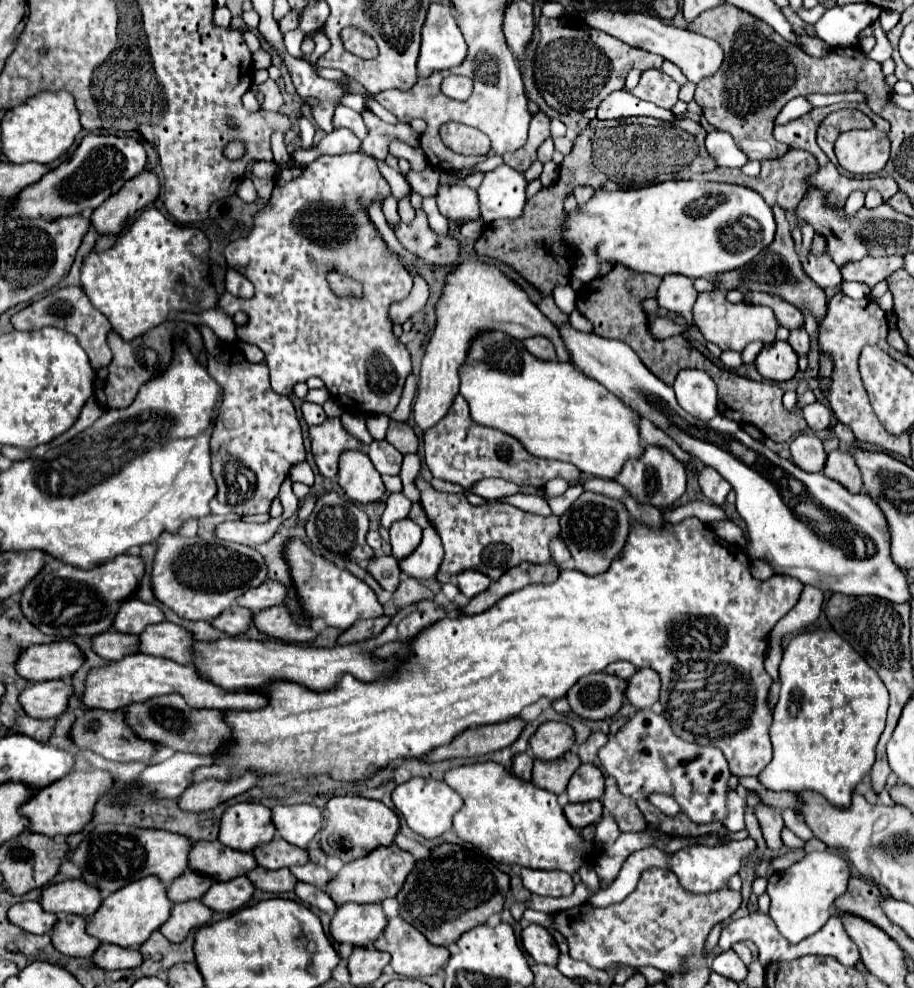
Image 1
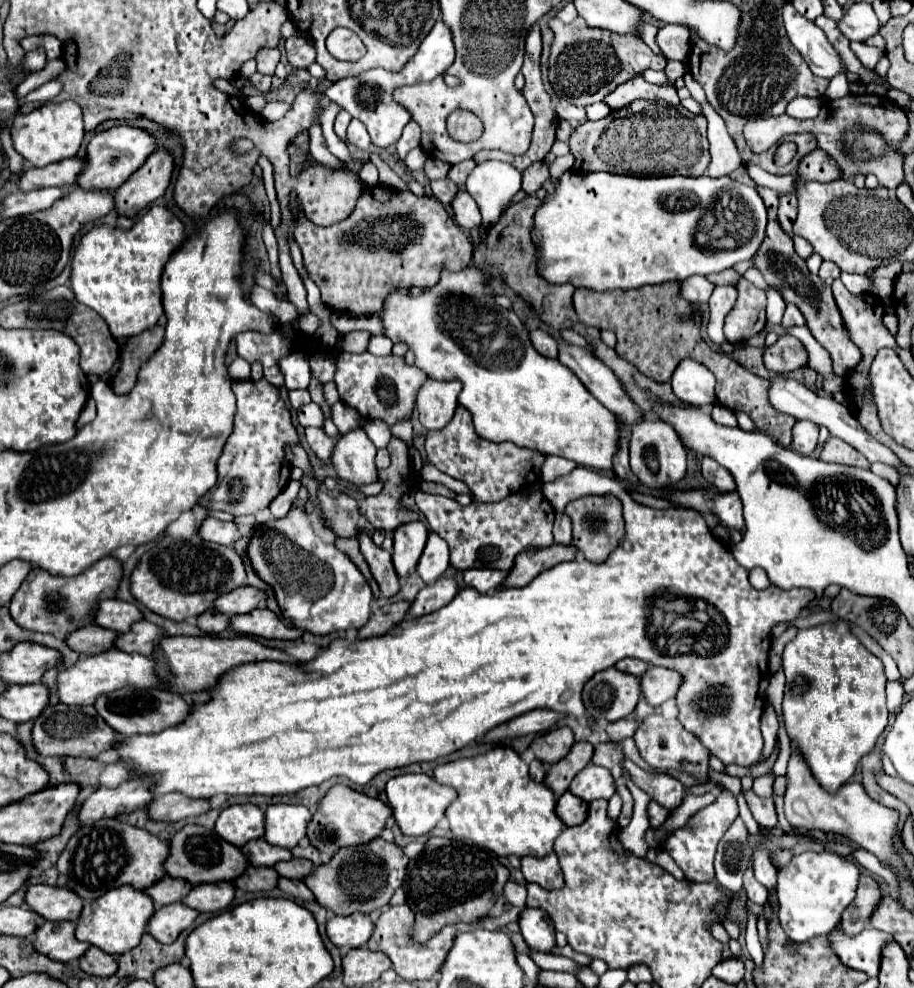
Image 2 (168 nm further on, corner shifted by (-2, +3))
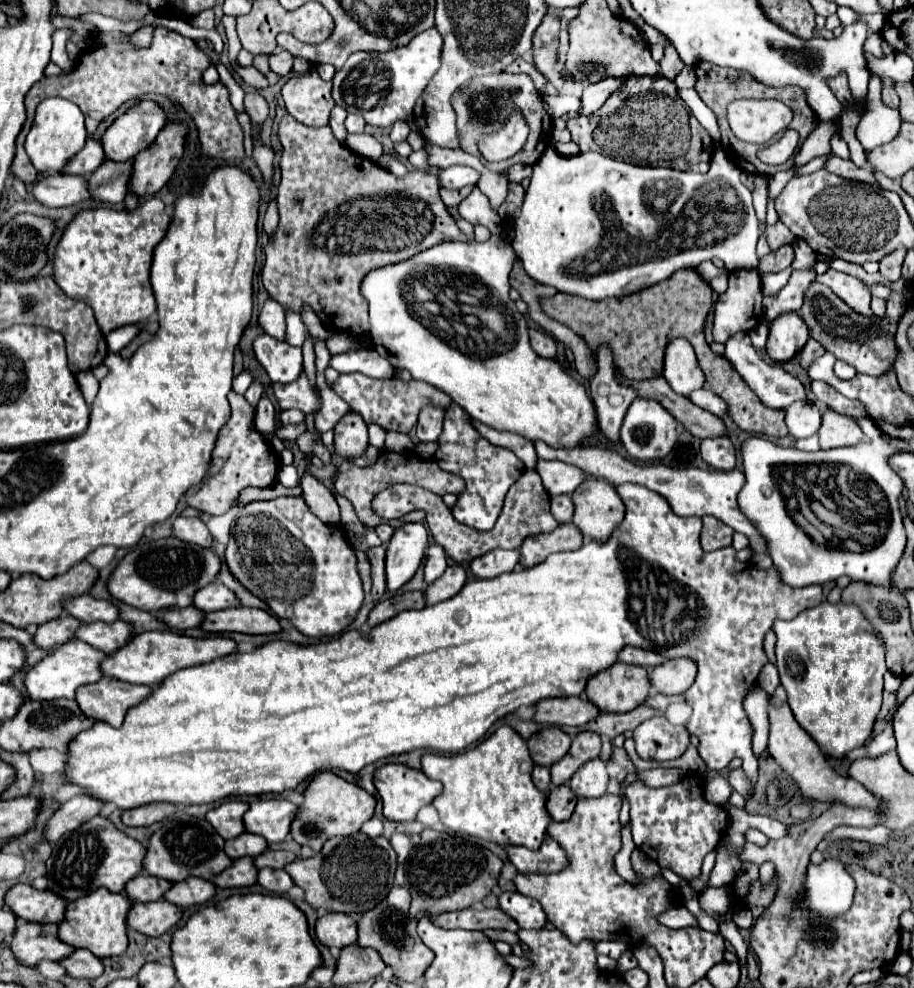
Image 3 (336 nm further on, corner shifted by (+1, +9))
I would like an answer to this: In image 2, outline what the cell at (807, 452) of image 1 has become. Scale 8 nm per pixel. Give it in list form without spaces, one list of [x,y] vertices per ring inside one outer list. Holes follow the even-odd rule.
[[[797,421],[793,425],[793,449],[801,455],[811,455],[817,447],[819,427],[811,421]]]

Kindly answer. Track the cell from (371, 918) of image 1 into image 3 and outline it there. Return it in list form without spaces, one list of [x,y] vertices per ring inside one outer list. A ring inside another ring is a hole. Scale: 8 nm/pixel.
[[[326,913],[316,923],[316,937],[326,947],[346,947],[358,939],[358,927],[346,913]]]

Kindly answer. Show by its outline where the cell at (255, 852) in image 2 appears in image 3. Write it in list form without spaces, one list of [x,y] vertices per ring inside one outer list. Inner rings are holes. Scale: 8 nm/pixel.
[[[242,833],[236,839],[226,841],[226,853],[232,859],[240,859],[240,857],[246,857],[246,855],[258,857],[266,849],[268,849],[266,839],[262,839],[262,837],[254,835],[254,833]]]

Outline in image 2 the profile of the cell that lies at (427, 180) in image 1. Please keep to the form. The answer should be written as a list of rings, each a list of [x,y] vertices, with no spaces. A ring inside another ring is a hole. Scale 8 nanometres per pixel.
[[[441,179],[441,181],[431,181],[431,191],[443,205],[449,205],[455,199],[459,187],[451,179]]]

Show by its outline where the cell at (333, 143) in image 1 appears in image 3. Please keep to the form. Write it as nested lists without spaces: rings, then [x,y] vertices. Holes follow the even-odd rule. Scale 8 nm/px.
[[[348,115],[346,117],[346,129],[348,129],[348,133],[362,133],[364,131],[364,119],[362,119],[362,115]]]

